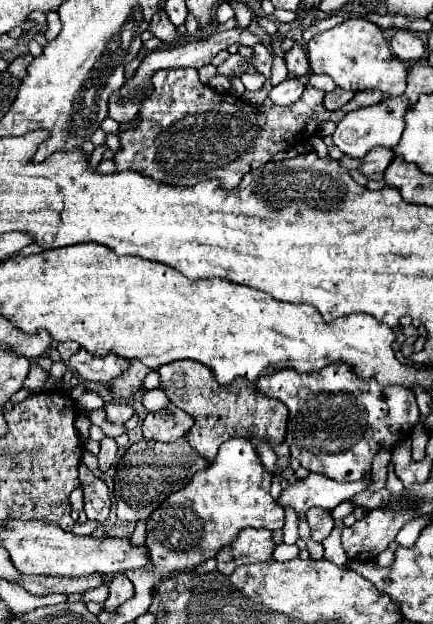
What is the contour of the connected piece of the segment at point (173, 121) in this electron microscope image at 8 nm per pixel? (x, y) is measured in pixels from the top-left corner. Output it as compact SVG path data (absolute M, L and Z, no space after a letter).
M168 68L158 70L152 76L154 92L144 100L140 108L140 124L132 130L126 130L120 134L122 150L114 156L116 170L134 170L140 172L156 182L172 184L172 186L194 186L202 180L216 178L220 180L222 188L236 188L242 180L242 176L250 170L260 168L262 164L270 162L276 152L288 150L296 146L302 140L312 138L320 124L326 120L340 122L346 114L344 110L328 112L322 104L324 92L318 88L306 86L304 94L290 106L254 106L248 102L240 102L228 92L216 92L210 86L202 84L198 80L196 68Z

